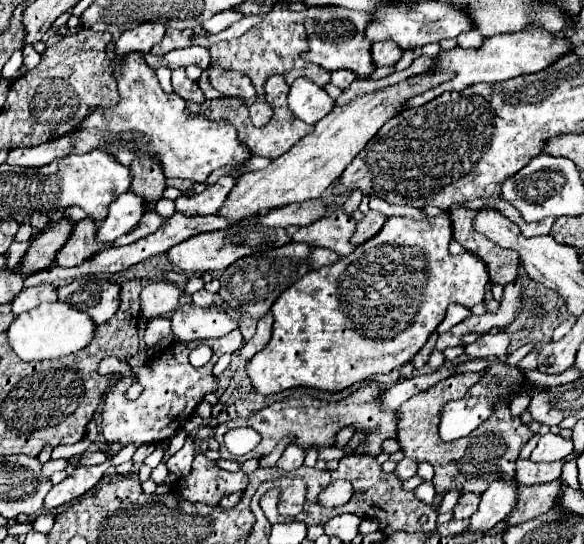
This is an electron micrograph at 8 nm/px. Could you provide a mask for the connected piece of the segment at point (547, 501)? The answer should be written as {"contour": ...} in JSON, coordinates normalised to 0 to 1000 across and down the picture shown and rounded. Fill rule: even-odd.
{"contour":[[[959,881],[932,888],[932,892],[908,892],[908,895],[887,892],[887,899],[884,899],[887,921],[884,921],[877,943],[863,954],[866,969],[901,961],[901,958],[935,943],[938,936],[945,936],[945,921],[955,917],[952,906],[959,906]]]}

